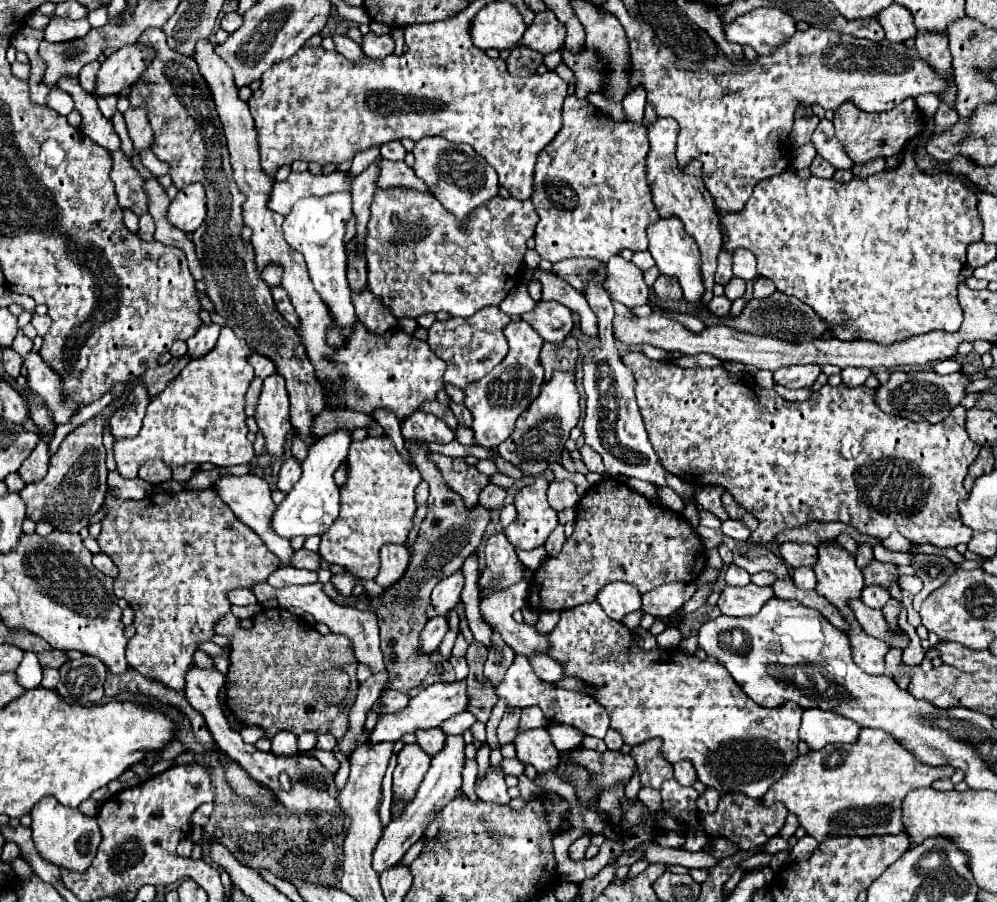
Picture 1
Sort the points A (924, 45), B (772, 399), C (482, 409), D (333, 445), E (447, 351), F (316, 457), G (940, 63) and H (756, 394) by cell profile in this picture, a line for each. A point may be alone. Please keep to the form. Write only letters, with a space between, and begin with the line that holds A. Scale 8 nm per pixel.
A G
B H
C
D F
E

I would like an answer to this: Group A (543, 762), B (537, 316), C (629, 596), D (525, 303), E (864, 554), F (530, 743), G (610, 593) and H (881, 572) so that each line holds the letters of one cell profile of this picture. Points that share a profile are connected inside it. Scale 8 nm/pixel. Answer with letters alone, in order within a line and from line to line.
A F
B
C G
D
E
H

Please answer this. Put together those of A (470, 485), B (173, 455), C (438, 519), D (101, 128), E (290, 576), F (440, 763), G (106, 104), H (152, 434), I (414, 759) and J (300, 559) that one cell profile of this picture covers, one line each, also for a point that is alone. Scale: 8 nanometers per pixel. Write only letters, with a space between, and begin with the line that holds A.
A
B H
C
D
E
F
G
I
J

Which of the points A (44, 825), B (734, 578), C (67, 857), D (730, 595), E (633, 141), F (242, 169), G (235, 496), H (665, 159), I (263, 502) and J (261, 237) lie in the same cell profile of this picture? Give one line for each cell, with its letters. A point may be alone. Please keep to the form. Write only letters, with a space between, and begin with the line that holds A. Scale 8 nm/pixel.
A C
B
D
E
F J
G I
H

